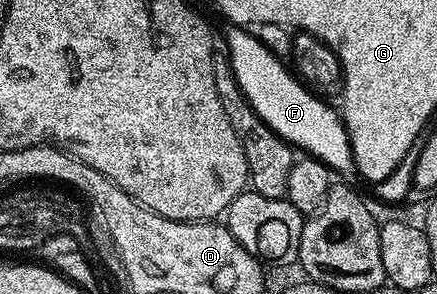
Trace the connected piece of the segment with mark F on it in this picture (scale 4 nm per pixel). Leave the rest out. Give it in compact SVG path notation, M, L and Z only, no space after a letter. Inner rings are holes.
M233 26L229 29L225 44L227 53L237 82L253 110L291 146L320 159L339 178L341 176L344 183L356 183L359 178L357 165L354 164L349 134L340 113L309 90L291 70L289 72L259 39L251 35L253 33L244 27Z

